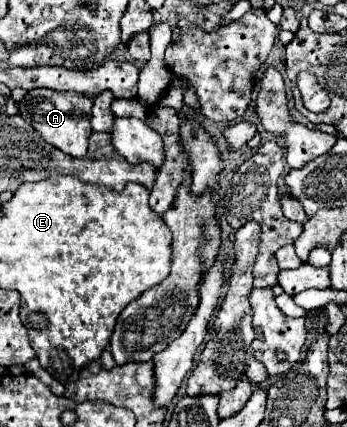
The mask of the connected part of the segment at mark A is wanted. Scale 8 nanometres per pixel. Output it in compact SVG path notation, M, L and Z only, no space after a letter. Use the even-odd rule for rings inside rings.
M35 88L25 94L25 98L17 104L19 116L29 122L43 140L61 152L81 158L87 152L87 140L91 136L91 98L77 92L57 92L49 88Z

